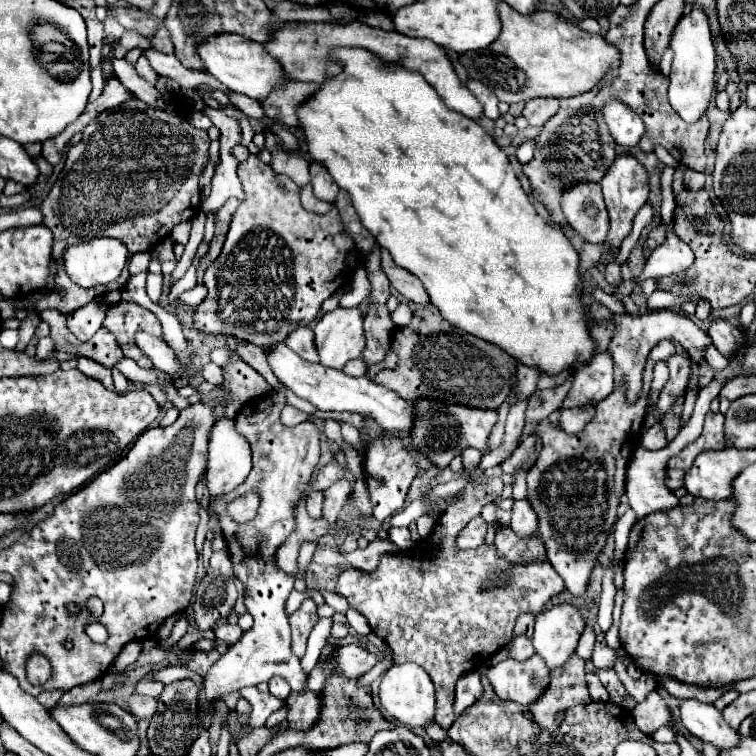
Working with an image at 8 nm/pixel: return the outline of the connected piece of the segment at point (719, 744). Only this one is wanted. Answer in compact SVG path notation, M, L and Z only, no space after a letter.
M682 700L680 718L690 734L704 742L710 742L718 750L728 750L732 746L738 746L740 742L738 730L730 728L712 704L702 704L698 700Z

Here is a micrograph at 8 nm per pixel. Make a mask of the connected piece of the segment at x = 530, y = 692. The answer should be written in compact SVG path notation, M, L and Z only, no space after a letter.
M534 654L532 658L528 658L524 662L518 662L518 660L512 660L512 658L502 660L496 666L492 666L486 676L488 676L488 680L490 680L494 692L500 700L512 700L512 702L518 702L522 706L530 706L548 688L550 670L548 670L546 662L538 654Z

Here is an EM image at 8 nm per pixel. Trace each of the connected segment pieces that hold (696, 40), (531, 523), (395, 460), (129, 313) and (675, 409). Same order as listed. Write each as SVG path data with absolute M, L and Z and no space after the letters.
M692 10L688 16L680 18L672 34L670 48L674 50L674 60L670 72L668 102L686 122L698 122L706 114L708 104L714 96L714 72L716 72L714 40L708 28L706 14L702 10Z
M526 500L514 502L510 528L518 534L518 538L538 536L538 518L536 518L536 512L530 510L530 504Z
M380 434L368 444L368 450L364 452L364 476L366 476L366 486L370 492L370 502L372 502L376 520L384 522L394 512L402 510L406 492L418 472L420 468L416 460L408 454L402 440L394 440L388 434Z
M122 300L118 304L112 304L106 310L106 318L104 318L102 326L114 334L114 338L126 358L132 358L142 368L152 368L150 358L134 344L134 334L138 330L162 336L162 326L150 310L146 310L134 302Z
M680 398L680 402L676 402L676 406L672 406L672 410L668 410L668 414L664 414L664 418L660 420L660 424L662 424L664 430L666 430L666 438L668 438L668 440L676 438L676 434L678 434L678 430L680 430L682 404L684 404L684 398Z

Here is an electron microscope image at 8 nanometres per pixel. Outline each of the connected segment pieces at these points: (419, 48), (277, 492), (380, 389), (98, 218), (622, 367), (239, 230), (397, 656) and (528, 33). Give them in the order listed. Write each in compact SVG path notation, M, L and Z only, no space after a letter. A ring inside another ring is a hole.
M352 22L346 26L340 24L298 24L298 26L286 26L280 32L276 32L272 42L266 42L264 48L270 52L274 58L278 58L288 72L292 80L300 82L326 82L328 78L334 78L336 72L342 72L342 62L336 62L330 58L330 50L338 46L348 46L348 48L364 48L372 52L376 58L380 58L386 64L400 64L412 72L418 72L426 78L428 84L432 84L444 104L472 120L478 120L484 116L484 108L476 100L476 96L460 82L460 78L454 72L454 66L446 54L444 48L436 46L430 40L420 40L420 38L410 38L398 32L386 32L380 28L370 28L362 22Z
M272 390L270 394L248 400L238 416L236 430L248 438L252 446L252 472L242 486L235 490L209 500L209 507L220 516L222 536L228 544L228 552L232 556L234 574L238 580L246 584L246 608L254 616L254 628L228 648L226 654L216 660L208 674L204 676L202 692L198 694L198 710L202 714L200 726L210 726L210 714L214 712L214 702L222 700L226 694L236 692L246 686L256 686L260 682L268 682L272 676L282 676L294 692L302 692L308 676L300 668L300 660L290 650L290 624L286 614L286 598L294 588L290 576L286 576L276 560L276 550L284 544L284 540L294 530L294 506L300 500L302 490L310 482L316 464L320 460L320 430L306 422L306 426L286 428L280 422L280 410L286 406L286 392ZM256 490L260 494L258 514L248 524L232 524L226 505L233 499Z
M286 344L274 346L270 352L266 352L268 364L272 366L274 374L298 396L308 400L318 410L336 410L336 412L358 412L364 418L372 418L376 424L382 426L386 432L400 432L404 436L410 436L412 422L416 418L414 406L408 400L402 400L396 392L372 382L368 376L348 376L342 370L328 370L320 364L310 364L302 360L298 354L294 354Z
M130 100L122 104L120 110L118 108L106 110L96 120L92 120L84 128L82 142L68 150L68 158L64 162L64 168L58 180L54 182L48 196L38 206L44 214L42 224L48 226L54 234L52 260L59 263L55 283L64 288L64 294L44 296L42 300L34 302L34 310L42 312L46 308L56 308L64 314L70 314L76 308L82 308L98 296L102 296L98 287L85 289L69 279L62 260L64 244L82 242L96 236L114 236L128 246L130 254L136 254L136 252L152 250L152 246L164 240L176 224L184 220L192 220L192 216L200 208L198 178L202 174L202 168L208 162L208 144L210 144L210 138L206 130L194 128L180 114L168 114L164 110L150 108L140 100Z
M594 302L590 306L590 318L592 320L614 320L616 322L616 330L614 330L614 338L612 338L612 350L608 346L608 352L614 358L614 380L616 384L620 384L622 380L628 382L628 402L636 402L640 386L642 386L642 370L644 370L644 362L648 358L648 352L658 344L658 340L676 340L676 342L686 342L686 352L690 354L690 358L694 362L702 362L704 360L704 352L706 348L712 344L712 340L708 338L708 334L704 330L700 330L690 318L686 318L680 312L672 312L672 310L654 310L654 312L646 312L640 316L630 316L630 314L612 314L606 306L602 306L600 302Z
M250 156L238 166L238 178L246 192L246 200L232 216L222 254L204 274L208 296L194 310L194 328L202 334L234 336L236 340L250 342L264 350L264 346L272 346L272 342L284 342L296 326L308 326L318 316L322 302L352 280L350 264L356 260L356 246L346 234L336 206L324 216L304 210L298 184L288 176L274 174L270 164L264 164L258 156ZM228 278L238 278L238 288L232 288Z
M480 476L472 478L464 490L448 504L448 508L442 512L442 516L436 520L434 530L428 534L428 538L420 540L406 556L400 554L384 554L380 560L378 570L374 572L360 572L356 568L346 568L338 574L338 582L334 592L344 596L348 604L366 616L372 632L382 638L394 652L394 664L404 662L416 662L422 666L434 686L436 686L436 722L442 728L450 728L456 720L454 716L454 686L456 680L482 666L484 658L494 656L500 648L504 648L512 640L516 618L524 612L540 614L544 610L544 604L554 596L560 594L566 586L564 580L558 576L558 572L552 568L548 558L528 564L510 564L502 556L496 554L494 546L482 544L474 550L460 550L456 546L458 532L476 516L480 516L482 508L502 494L502 480L500 478L486 478Z
M500 4L500 20L502 32L498 40L484 50L460 54L460 64L468 76L490 84L502 102L516 104L532 98L572 98L592 90L608 70L620 64L620 54L612 44L598 34L584 32L560 14L544 10L520 14L508 4Z

